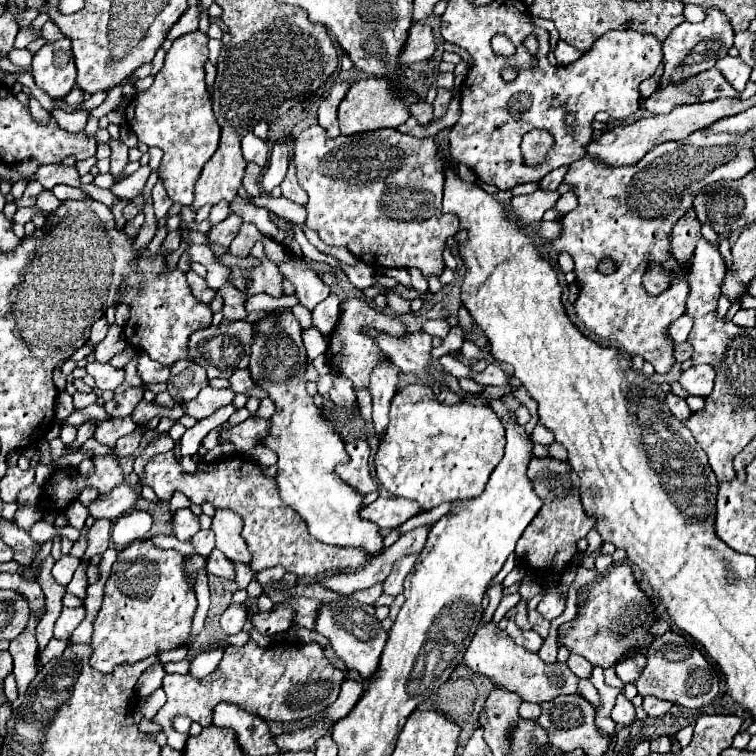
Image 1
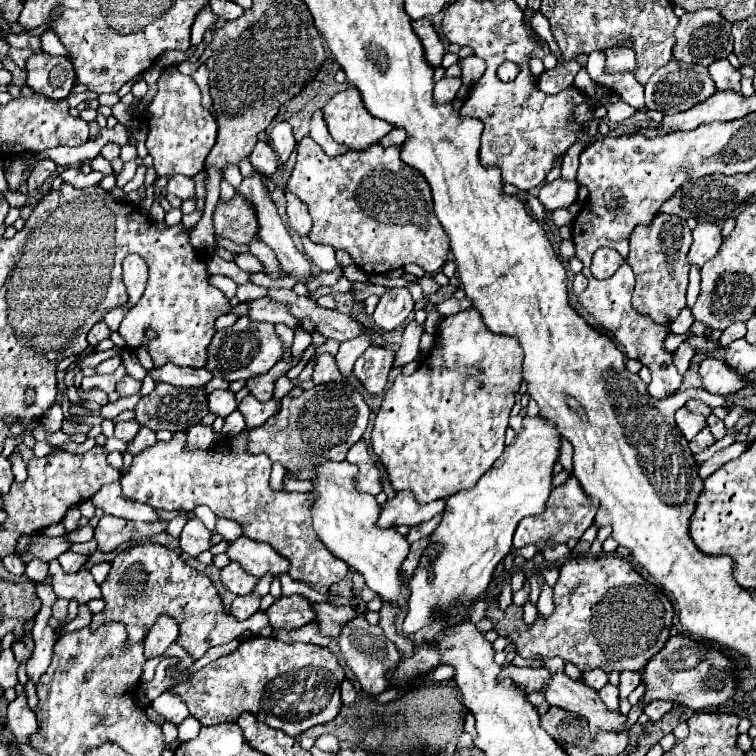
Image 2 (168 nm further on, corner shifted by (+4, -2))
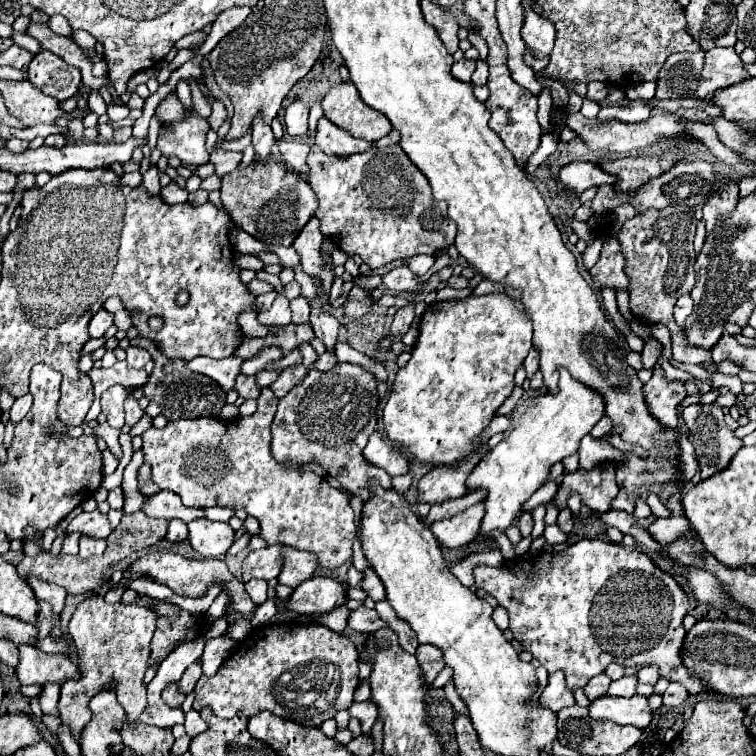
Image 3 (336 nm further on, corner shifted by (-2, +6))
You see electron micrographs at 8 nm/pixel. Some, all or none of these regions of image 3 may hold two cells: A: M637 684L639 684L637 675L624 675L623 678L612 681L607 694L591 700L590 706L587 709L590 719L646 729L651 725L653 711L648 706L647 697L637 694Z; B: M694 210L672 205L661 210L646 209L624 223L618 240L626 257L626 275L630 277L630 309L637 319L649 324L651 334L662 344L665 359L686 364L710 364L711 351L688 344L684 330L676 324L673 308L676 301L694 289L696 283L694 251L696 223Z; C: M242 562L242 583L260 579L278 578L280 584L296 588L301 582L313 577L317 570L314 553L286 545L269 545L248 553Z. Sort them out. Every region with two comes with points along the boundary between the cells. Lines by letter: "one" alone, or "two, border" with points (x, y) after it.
A: two, border (607, 693), (623, 697), (629, 697), (636, 693)
B: two, border (648, 323), (660, 322), (670, 331), (673, 358)
C: two, border (279, 545), (279, 561), (277, 577)

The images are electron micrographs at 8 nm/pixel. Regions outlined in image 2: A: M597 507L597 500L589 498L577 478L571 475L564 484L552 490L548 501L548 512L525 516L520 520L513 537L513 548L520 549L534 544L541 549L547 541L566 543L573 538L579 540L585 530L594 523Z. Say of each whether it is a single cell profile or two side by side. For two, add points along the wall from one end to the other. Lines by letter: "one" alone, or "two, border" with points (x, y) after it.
A: one

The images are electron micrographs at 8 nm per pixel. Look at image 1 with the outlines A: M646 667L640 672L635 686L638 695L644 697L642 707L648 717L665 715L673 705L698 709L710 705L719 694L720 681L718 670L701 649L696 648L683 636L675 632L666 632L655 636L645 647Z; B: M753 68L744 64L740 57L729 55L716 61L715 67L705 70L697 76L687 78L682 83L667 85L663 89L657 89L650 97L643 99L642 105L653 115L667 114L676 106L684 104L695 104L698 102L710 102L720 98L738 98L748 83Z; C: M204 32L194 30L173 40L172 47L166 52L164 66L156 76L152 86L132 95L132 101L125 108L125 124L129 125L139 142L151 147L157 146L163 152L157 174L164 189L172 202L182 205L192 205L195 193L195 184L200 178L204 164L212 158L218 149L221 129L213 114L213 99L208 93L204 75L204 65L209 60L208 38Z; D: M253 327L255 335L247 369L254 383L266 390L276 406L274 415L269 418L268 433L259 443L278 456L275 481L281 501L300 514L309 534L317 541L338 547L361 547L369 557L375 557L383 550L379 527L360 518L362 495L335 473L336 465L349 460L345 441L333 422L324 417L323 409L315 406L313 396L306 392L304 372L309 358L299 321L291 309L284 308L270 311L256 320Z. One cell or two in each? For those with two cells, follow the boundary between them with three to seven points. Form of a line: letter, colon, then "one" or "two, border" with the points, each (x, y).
A: two, border (643, 696), (655, 695), (673, 704)
B: two, border (715, 66), (721, 75), (740, 92)
C: one
D: one

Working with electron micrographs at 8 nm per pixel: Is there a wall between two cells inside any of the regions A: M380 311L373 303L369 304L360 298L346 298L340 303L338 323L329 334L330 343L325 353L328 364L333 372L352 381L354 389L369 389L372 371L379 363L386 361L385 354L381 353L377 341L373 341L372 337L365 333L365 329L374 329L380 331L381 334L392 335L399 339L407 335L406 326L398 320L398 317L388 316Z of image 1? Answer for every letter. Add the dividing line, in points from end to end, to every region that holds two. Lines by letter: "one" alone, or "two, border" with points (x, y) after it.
A: one

